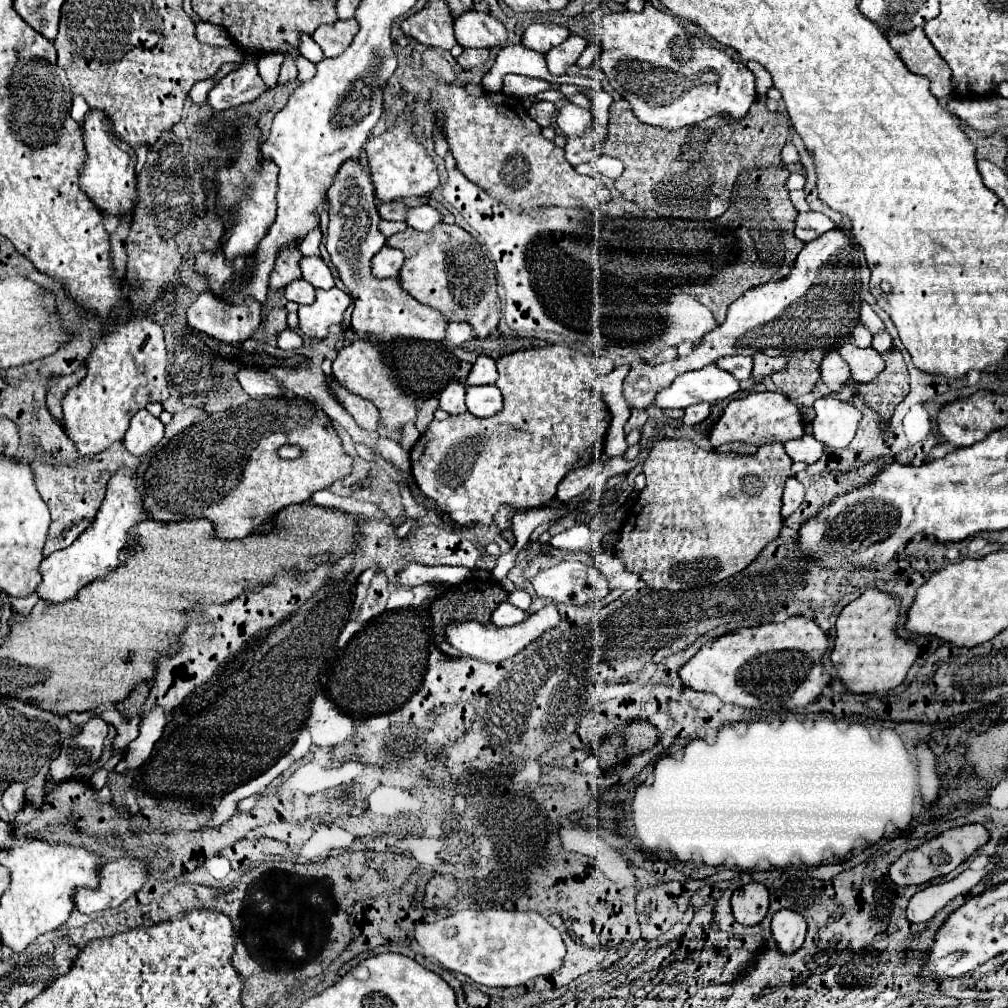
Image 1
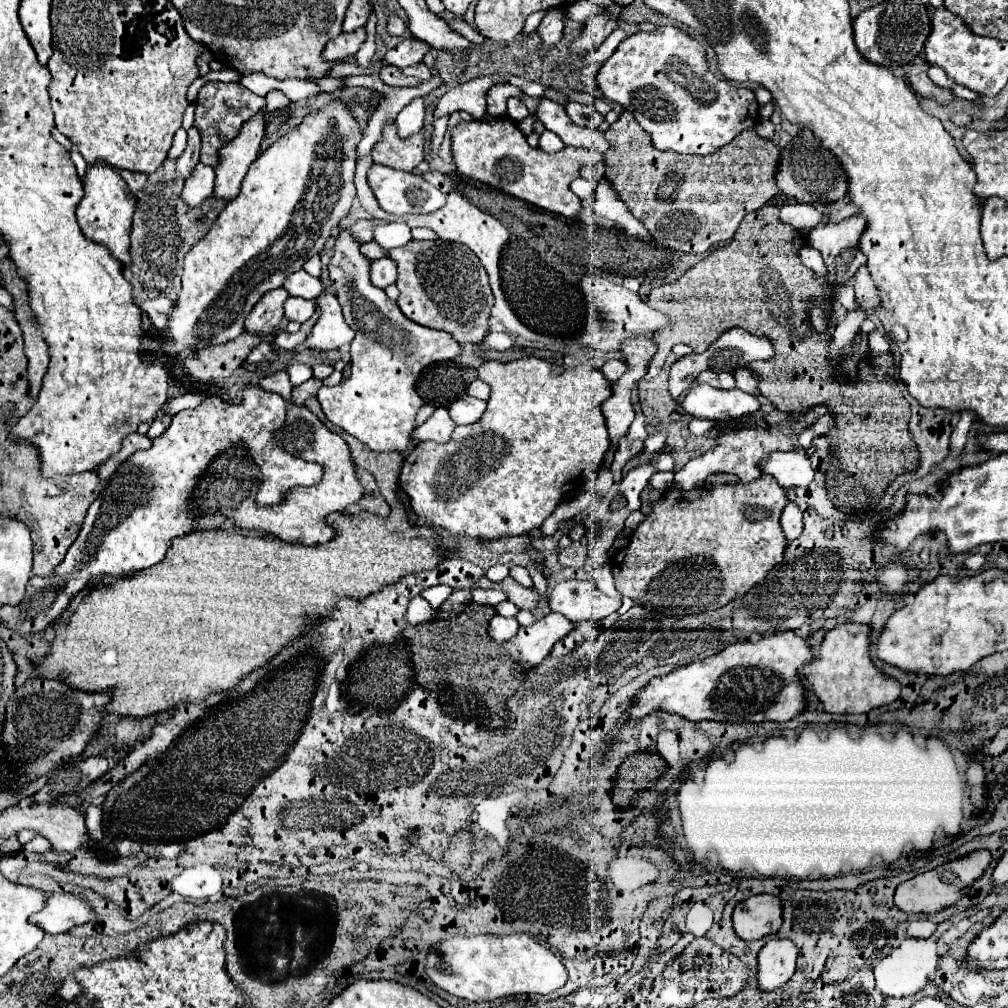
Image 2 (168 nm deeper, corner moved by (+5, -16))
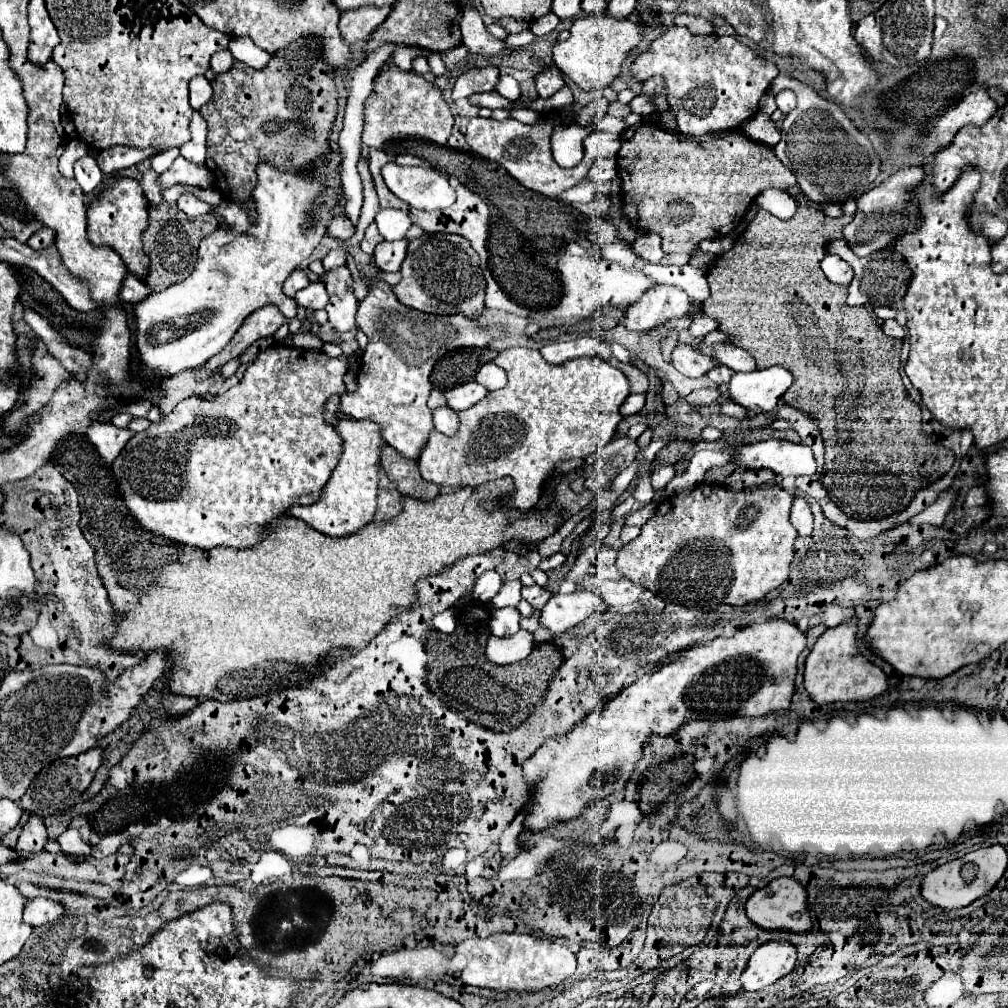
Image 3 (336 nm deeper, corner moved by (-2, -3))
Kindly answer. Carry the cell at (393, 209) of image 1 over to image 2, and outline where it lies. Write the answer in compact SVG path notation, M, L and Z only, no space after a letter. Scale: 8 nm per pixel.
M364 218L364 220L358 220L358 222L356 222L354 226L350 226L350 228L352 228L352 234L358 236L360 242L370 242L370 240L374 238L374 228L376 228L376 224L374 224L372 220Z

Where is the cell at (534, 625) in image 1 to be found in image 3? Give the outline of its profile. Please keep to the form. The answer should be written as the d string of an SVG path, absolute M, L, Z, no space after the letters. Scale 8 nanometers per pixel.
M575 591L569 595L557 593L541 609L539 623L555 635L585 621L593 613L601 617L605 611L607 605L597 591Z

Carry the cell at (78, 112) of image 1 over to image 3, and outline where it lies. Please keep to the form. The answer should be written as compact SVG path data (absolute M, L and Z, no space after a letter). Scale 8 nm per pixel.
M85 155L75 161L75 181L79 183L83 193L91 193L103 181L103 173L101 173L95 157Z

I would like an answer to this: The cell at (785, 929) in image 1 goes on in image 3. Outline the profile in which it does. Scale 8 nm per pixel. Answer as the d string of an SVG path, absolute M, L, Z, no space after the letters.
M769 941L761 945L747 961L741 973L741 985L745 991L759 991L777 979L793 971L797 961L797 951L793 945L783 941Z

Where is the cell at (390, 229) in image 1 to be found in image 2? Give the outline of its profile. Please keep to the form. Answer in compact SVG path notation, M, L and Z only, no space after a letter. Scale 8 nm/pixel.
M366 242L364 246L362 246L362 254L364 256L368 256L370 260L378 260L378 258L382 258L382 256L386 256L386 252L384 252L384 248L378 244L378 242Z

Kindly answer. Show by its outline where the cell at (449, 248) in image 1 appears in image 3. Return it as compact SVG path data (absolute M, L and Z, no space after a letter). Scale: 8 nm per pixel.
M427 233L411 239L407 257L401 265L401 275L403 279L393 287L393 293L411 309L435 315L463 313L469 317L479 317L485 307L485 279L479 269L479 257L465 237Z

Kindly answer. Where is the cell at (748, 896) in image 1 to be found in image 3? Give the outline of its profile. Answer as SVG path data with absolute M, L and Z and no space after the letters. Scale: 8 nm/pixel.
M779 877L779 879L771 881L767 887L757 889L749 897L745 909L747 909L747 917L755 925L769 929L769 931L773 931L773 929L791 931L791 933L811 931L811 917L809 917L809 909L807 909L807 891L799 881L795 881L791 877Z

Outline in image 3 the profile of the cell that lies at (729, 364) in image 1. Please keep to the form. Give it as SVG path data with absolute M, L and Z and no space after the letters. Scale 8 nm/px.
M717 365L717 367L713 367L713 369L707 373L707 377L709 377L715 385L727 383L727 381L731 379L731 375L733 375L733 371L731 371L729 367L725 367L725 365Z

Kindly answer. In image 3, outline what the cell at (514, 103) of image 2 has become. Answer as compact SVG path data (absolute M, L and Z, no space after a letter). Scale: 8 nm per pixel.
M499 75L499 81L495 85L495 91L499 95L503 95L505 99L509 99L509 101L517 101L521 97L519 83L511 75Z

